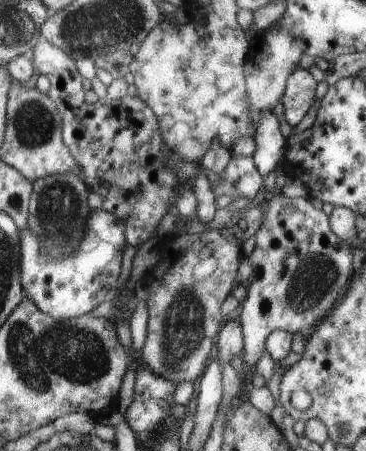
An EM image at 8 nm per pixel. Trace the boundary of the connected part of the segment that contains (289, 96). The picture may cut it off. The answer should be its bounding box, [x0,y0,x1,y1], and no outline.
[281,68,314,128]

